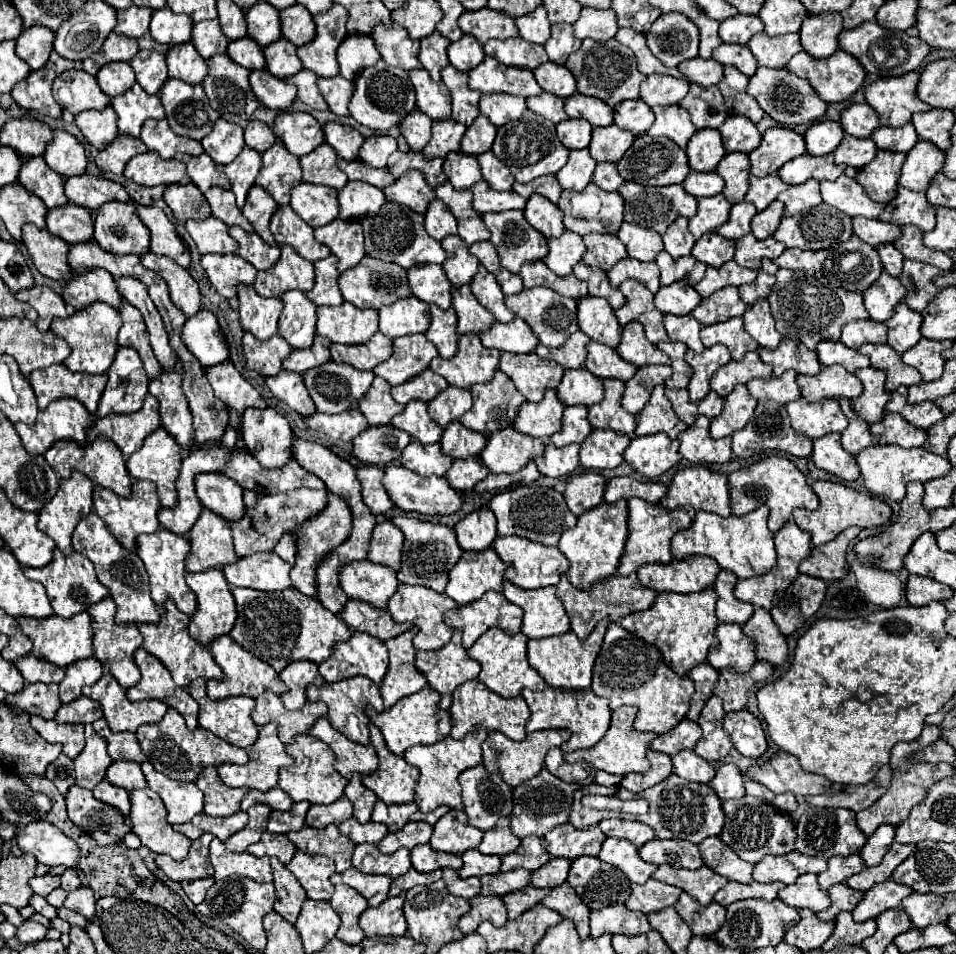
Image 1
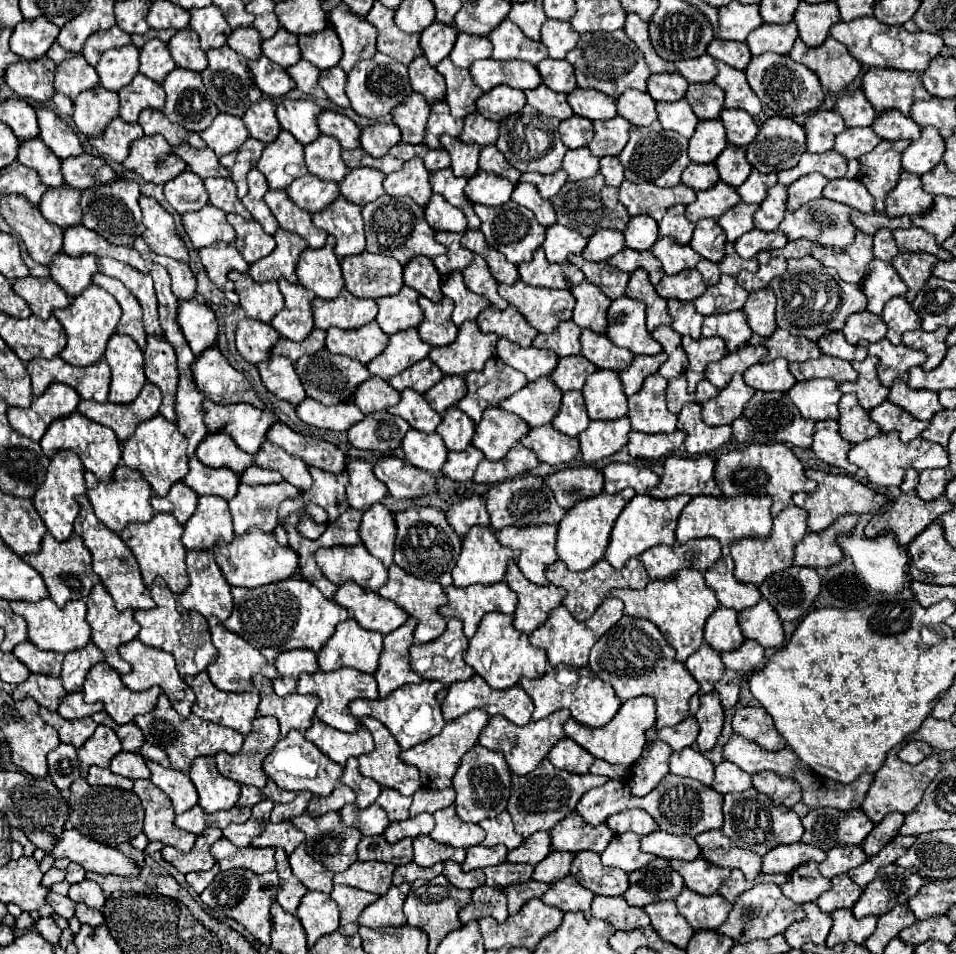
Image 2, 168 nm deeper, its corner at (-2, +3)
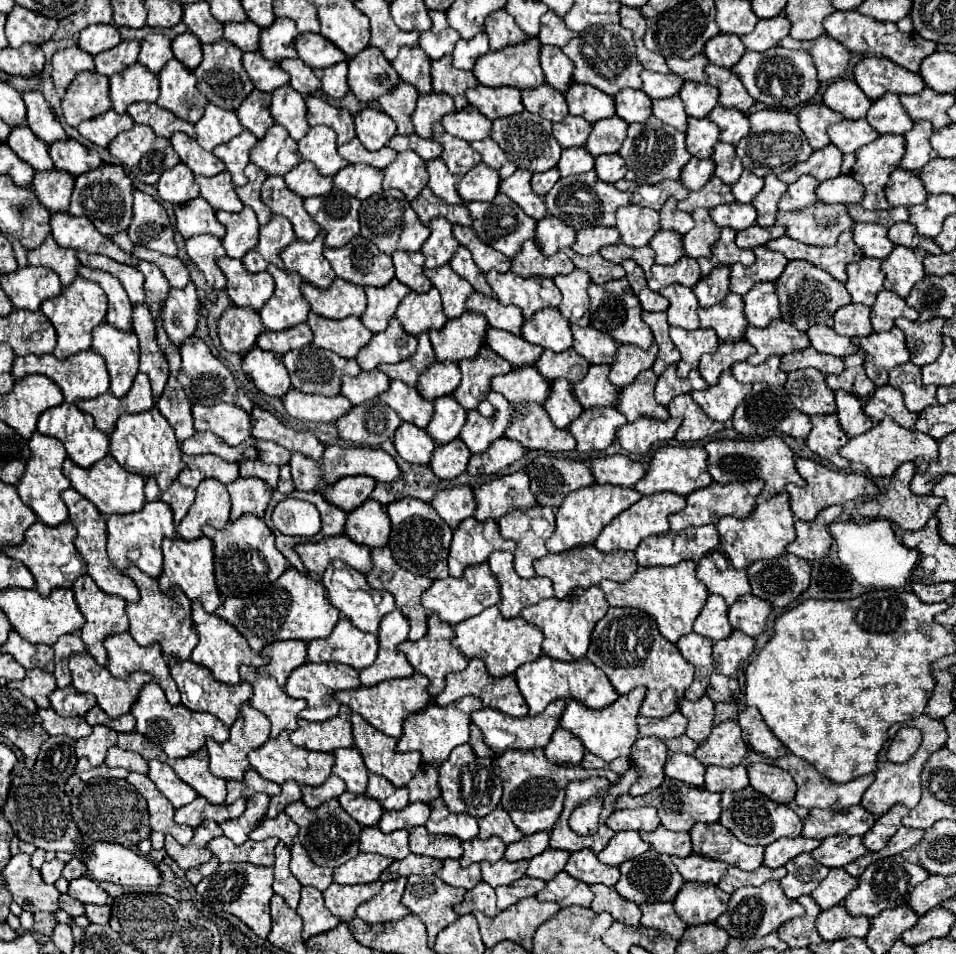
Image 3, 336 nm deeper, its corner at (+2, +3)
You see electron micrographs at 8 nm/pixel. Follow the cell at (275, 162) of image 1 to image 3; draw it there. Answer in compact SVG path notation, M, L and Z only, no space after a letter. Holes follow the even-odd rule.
M274 124L266 136L258 140L256 148L252 148L250 162L262 168L268 176L284 176L300 162L298 146L288 136L286 128Z

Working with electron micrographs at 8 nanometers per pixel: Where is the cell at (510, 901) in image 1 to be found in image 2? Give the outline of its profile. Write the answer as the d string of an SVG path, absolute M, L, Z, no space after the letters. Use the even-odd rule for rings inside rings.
M528 880L528 882L504 888L504 894L508 898L508 912L516 914L530 898L534 898L534 896L540 898L548 888L550 888L550 884L538 882L538 880Z

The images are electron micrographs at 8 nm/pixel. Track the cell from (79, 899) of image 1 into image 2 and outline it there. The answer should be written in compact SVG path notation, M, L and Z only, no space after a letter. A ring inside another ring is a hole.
M82 880L78 884L74 884L68 892L68 896L74 900L74 902L84 902L86 906L94 908L94 910L100 910L106 902L106 896L102 892L102 888L92 882L92 880Z

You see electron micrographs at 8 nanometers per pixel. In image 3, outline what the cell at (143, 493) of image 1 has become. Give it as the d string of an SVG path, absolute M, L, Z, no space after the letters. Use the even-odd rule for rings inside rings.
M112 456L102 458L100 462L96 462L88 470L76 466L68 458L64 462L64 474L70 478L72 488L76 492L80 492L84 498L88 498L104 516L140 512L144 508L144 504L146 504L146 498L144 498L144 478L142 476L136 476L136 474L130 474L124 468L120 468L120 464L116 464L116 460Z

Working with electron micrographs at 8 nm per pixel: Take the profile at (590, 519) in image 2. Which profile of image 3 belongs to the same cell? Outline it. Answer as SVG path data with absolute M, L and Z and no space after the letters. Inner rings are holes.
M592 484L592 486L570 492L564 498L564 502L556 514L556 530L548 538L548 544L546 544L548 552L560 554L560 552L568 552L568 550L582 548L582 546L592 546L596 542L598 534L602 532L602 528L606 524L610 524L614 516L618 516L622 510L630 508L640 498L642 498L640 492L620 488L620 486L612 486L612 484L604 484L604 486Z

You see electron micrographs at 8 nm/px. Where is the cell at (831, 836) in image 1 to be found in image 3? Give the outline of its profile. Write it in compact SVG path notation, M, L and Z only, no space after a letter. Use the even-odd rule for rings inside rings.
M852 806L842 812L830 812L814 808L804 820L804 838L824 840L828 836L862 836L874 826L874 816L866 812L862 806Z

